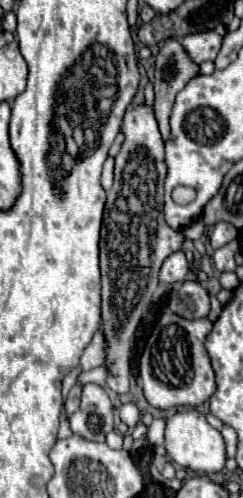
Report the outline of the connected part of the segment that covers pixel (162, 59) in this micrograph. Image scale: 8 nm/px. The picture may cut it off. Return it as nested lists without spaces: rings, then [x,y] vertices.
[[[169,37],[161,43],[159,55],[155,57],[155,117],[163,139],[169,137],[169,115],[175,103],[175,95],[199,73],[199,65],[187,57],[181,41]]]

